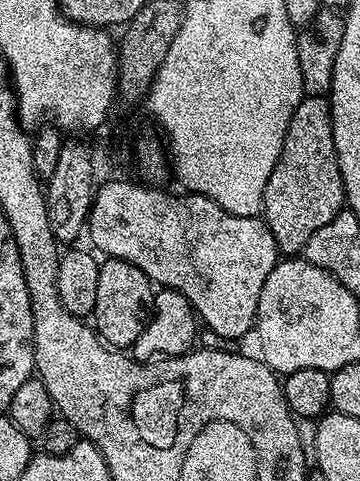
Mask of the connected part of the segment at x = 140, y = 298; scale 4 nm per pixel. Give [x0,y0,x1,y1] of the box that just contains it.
[91,258,154,349]

